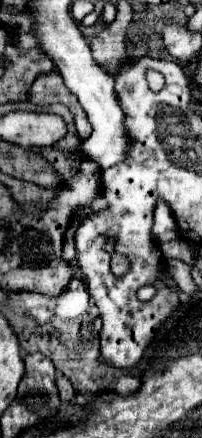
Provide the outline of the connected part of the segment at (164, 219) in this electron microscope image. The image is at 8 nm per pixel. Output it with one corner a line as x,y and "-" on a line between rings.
157,200
155,206
155,224
153,224
153,238
163,244
169,240
177,240
179,232
177,232
177,222
169,210
169,206
165,204
165,200

